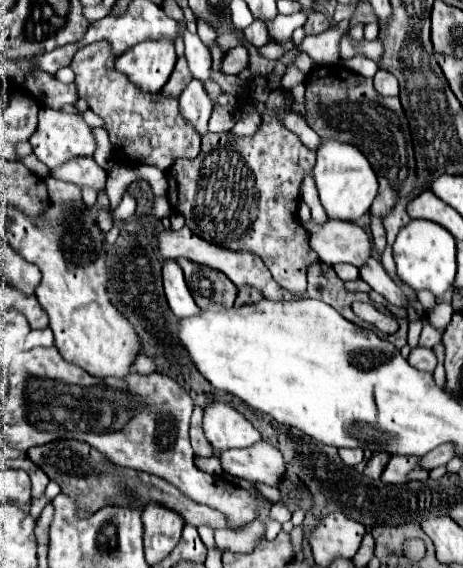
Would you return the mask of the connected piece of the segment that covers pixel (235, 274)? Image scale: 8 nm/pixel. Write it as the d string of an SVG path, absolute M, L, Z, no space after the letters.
M182 227L180 231L164 231L158 235L158 247L160 247L160 253L162 257L166 259L178 259L178 257L186 257L194 263L202 263L202 265L208 265L212 269L218 269L222 271L238 289L242 287L254 287L262 293L264 299L270 299L270 301L290 301L290 295L286 291L282 291L282 287L272 279L272 273L268 271L268 267L264 265L264 261L256 255L256 253L250 253L250 251L230 251L230 249L224 249L224 247L218 247L218 245L212 245L200 237L196 237L188 227Z

